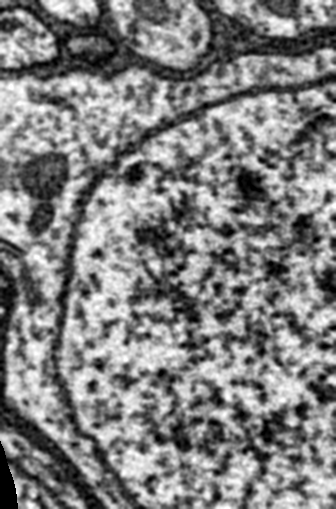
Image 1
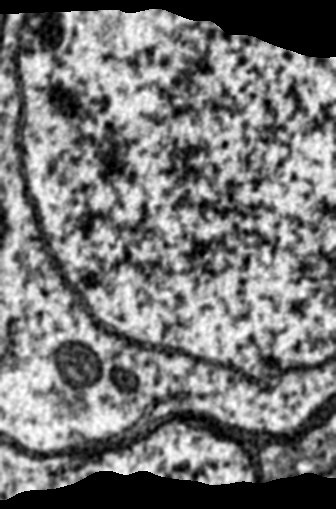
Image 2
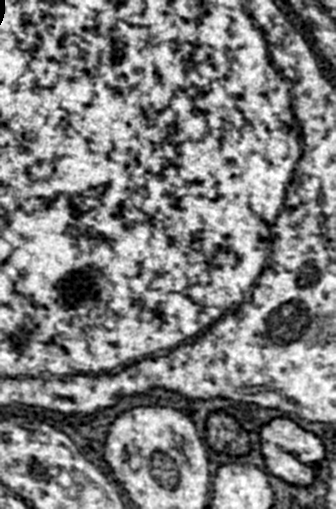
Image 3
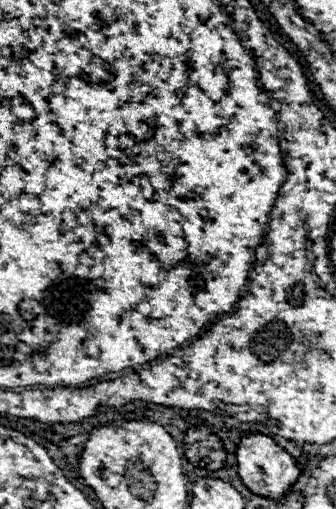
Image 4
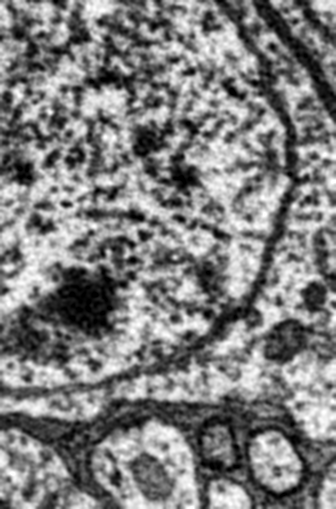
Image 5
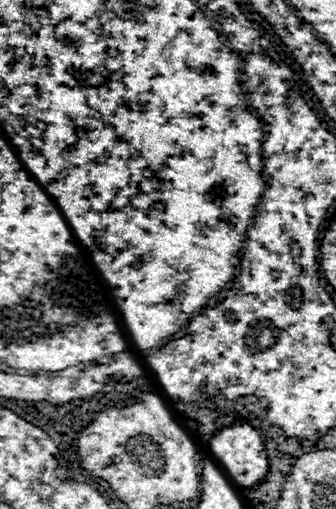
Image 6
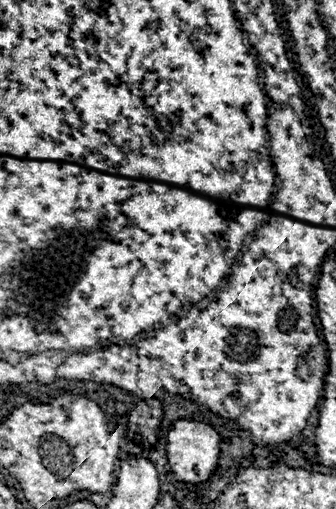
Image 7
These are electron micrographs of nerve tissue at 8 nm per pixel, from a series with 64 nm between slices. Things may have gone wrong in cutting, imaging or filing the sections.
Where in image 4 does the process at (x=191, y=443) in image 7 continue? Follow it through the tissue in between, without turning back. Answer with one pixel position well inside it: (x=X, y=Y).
(x=266, y=469)

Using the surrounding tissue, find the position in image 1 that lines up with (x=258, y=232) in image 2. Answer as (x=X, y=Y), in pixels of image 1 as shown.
(x=200, y=341)

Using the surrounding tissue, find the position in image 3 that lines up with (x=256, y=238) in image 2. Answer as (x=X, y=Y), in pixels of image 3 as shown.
(x=165, y=146)

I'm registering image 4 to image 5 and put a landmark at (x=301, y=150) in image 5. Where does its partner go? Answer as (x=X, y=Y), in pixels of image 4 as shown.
(x=288, y=145)

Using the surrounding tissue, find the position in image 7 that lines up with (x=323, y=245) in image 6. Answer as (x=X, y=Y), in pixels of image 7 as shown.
(x=325, y=276)

